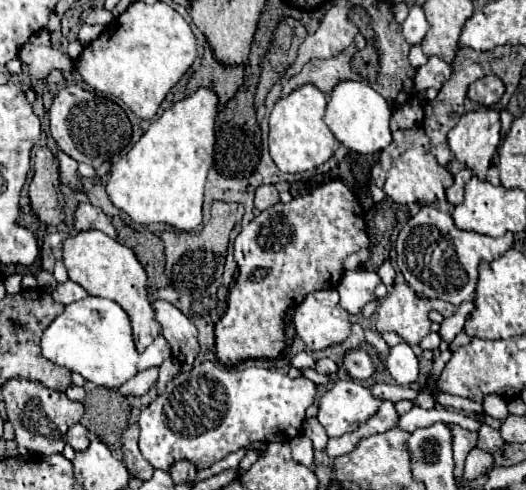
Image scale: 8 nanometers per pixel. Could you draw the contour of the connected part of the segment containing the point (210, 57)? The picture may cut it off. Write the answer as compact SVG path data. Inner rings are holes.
M206 46L200 68L192 74L186 84L186 94L194 94L198 88L210 88L218 96L218 106L226 106L226 102L236 94L238 86L244 78L244 66L226 68L216 62L210 46Z

